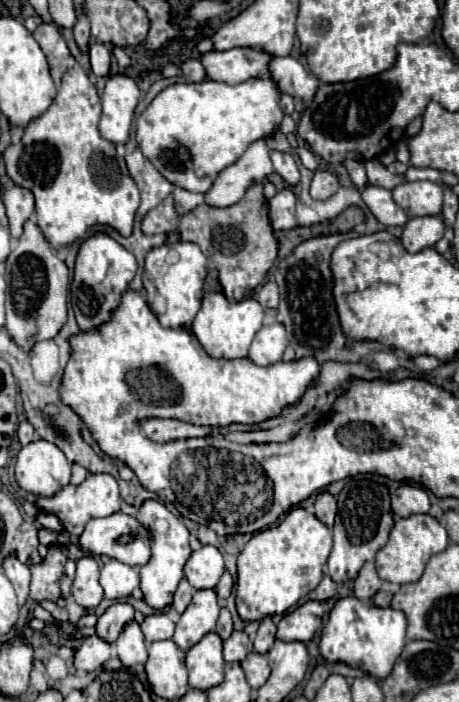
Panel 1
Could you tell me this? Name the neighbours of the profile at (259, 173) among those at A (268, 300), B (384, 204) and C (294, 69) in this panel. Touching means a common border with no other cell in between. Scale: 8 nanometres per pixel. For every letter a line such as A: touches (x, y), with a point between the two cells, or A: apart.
A: apart
B: apart
C: apart

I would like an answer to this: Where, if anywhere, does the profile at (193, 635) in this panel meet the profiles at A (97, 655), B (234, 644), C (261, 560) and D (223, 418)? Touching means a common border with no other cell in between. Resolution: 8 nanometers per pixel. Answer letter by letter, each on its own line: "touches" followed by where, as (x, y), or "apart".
A: apart
B: apart
C: apart
D: apart

